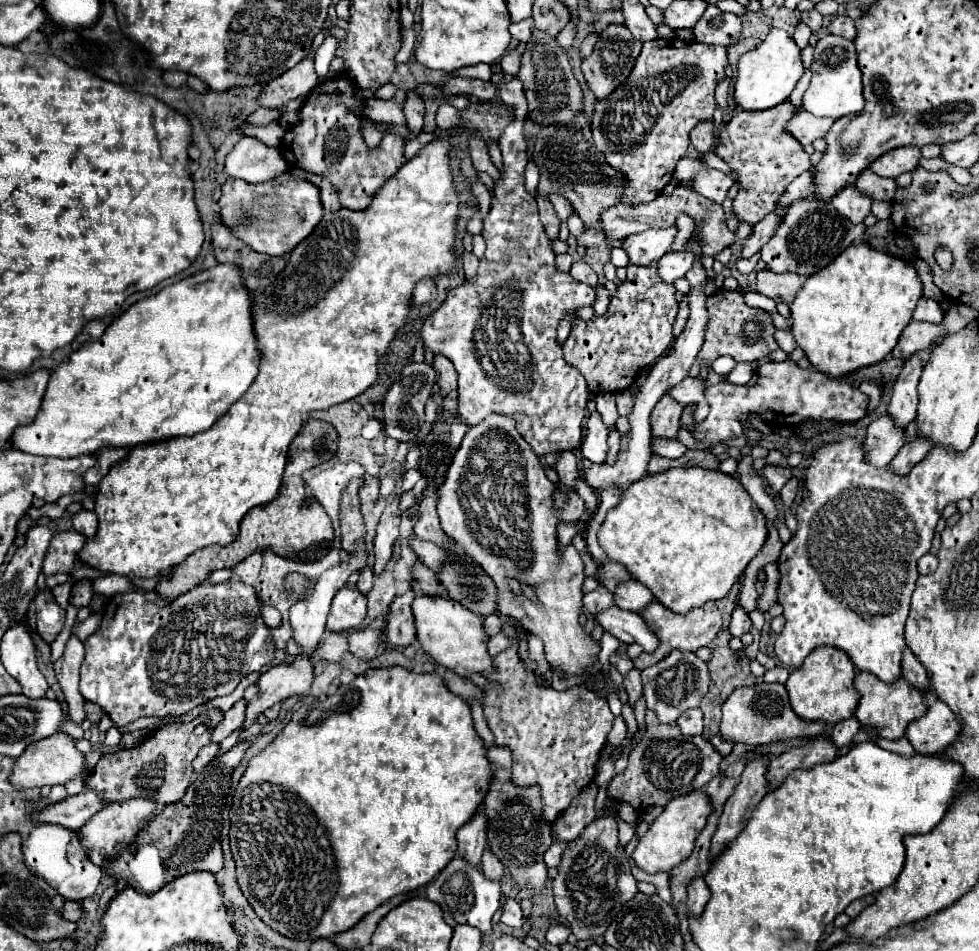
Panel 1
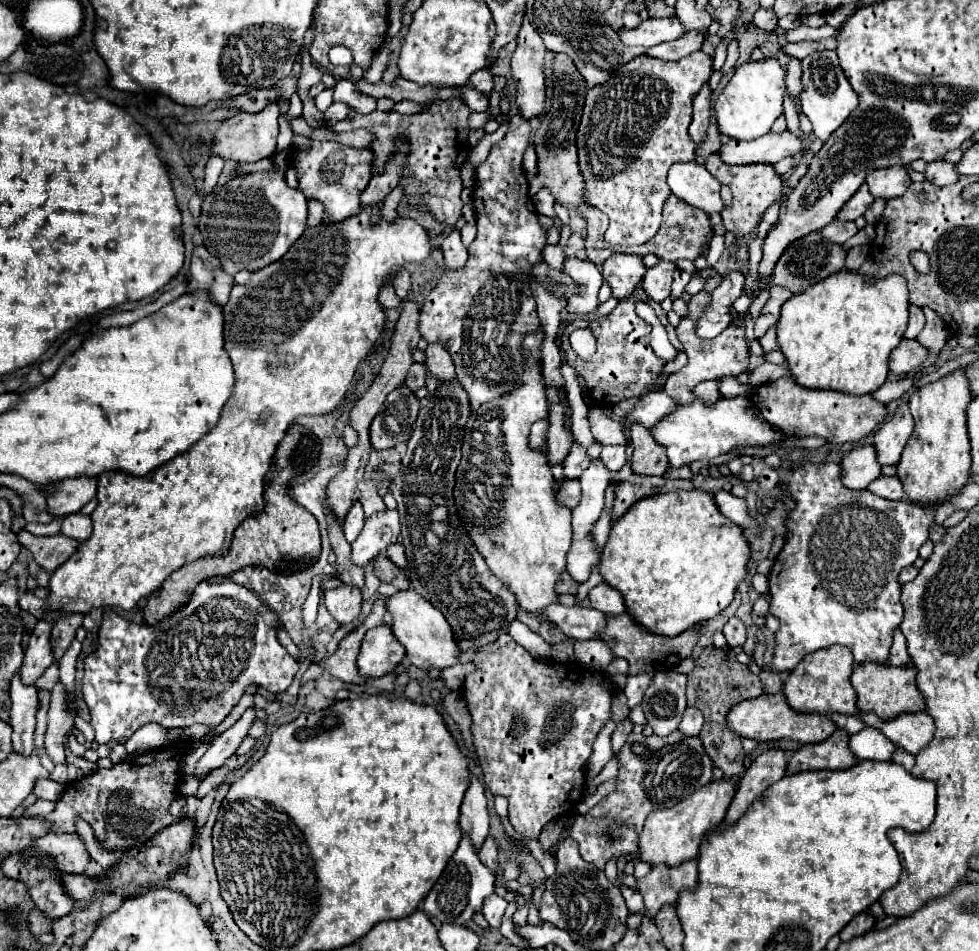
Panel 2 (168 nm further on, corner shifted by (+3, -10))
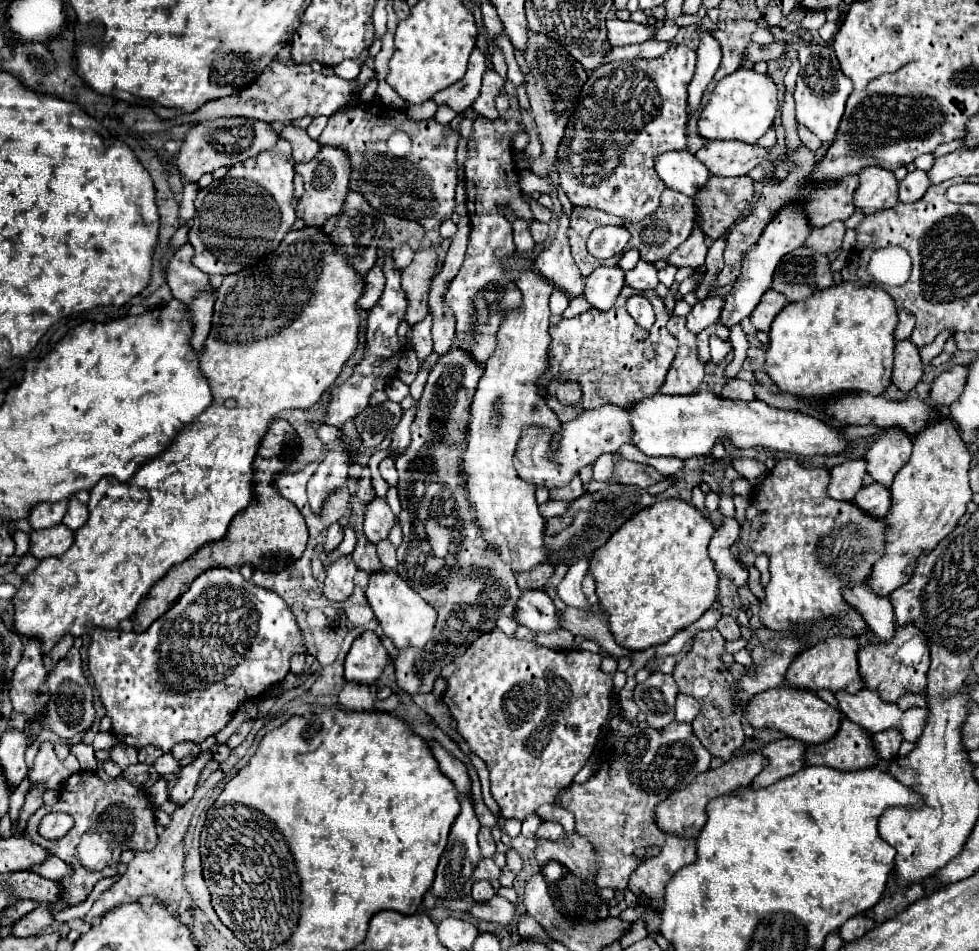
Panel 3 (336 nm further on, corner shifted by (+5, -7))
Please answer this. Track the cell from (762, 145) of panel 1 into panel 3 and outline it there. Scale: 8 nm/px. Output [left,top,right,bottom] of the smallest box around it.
[694,177,754,239]

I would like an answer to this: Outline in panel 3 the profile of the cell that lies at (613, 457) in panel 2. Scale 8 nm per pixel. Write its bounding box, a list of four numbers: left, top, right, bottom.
[594,455,614,481]

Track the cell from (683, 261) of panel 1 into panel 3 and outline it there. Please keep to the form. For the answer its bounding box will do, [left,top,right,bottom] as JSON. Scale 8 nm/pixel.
[624,261,658,291]

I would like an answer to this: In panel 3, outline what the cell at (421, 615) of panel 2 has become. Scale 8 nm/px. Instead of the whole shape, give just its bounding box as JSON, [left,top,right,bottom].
[366,569,436,647]

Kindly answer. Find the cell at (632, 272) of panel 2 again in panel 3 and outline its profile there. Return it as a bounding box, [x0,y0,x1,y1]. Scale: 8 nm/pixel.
[582,267,624,311]

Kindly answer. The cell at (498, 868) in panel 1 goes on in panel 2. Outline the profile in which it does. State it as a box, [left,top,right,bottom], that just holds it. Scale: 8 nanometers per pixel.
[478,836,498,872]

